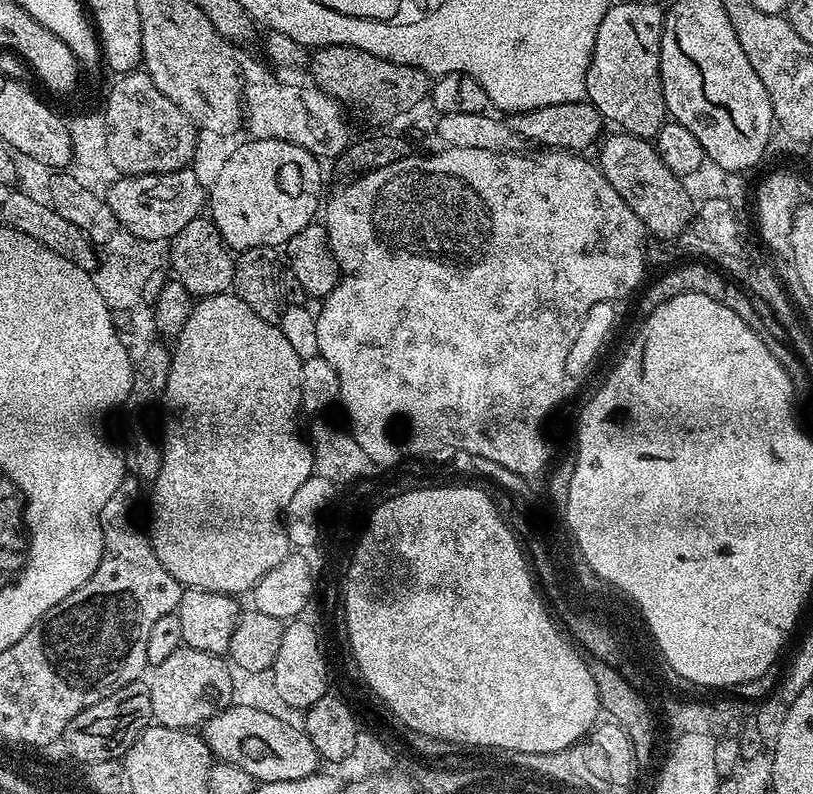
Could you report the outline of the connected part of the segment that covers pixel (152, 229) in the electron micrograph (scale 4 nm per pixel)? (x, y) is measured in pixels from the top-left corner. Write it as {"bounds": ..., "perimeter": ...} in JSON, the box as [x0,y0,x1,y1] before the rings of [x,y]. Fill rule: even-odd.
{"bounds":[106,167,206,241],"perimeter":[[[187,167],[178,169],[177,172],[147,173],[145,176],[130,176],[126,181],[114,181],[107,189],[106,199],[110,210],[114,210],[117,225],[140,240],[171,241],[172,237],[178,234],[178,230],[186,226],[186,222],[197,219],[201,215],[206,204],[205,185],[200,185],[199,178],[192,171],[191,167]]]}

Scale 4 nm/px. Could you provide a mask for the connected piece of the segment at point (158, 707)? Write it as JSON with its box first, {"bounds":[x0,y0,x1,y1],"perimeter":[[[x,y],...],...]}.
{"bounds":[146,646,233,730],"perimeter":[[[181,646],[170,654],[170,658],[165,658],[163,662],[158,662],[147,677],[146,683],[150,690],[150,706],[152,707],[152,719],[157,724],[167,728],[186,728],[189,730],[199,729],[214,714],[223,712],[225,708],[233,703],[230,674],[228,673],[230,664],[224,656],[215,656],[202,650],[194,650],[187,646]]]}

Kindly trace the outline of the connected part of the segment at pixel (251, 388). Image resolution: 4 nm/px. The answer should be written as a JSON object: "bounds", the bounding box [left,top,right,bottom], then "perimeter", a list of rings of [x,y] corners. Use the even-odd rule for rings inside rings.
{"bounds":[146,291,314,597],"perimeter":[[[231,291],[223,292],[217,296],[205,296],[197,299],[192,306],[190,318],[186,318],[186,326],[182,326],[179,336],[175,337],[172,353],[172,369],[170,379],[166,382],[166,390],[162,401],[162,408],[168,411],[164,420],[164,436],[162,435],[163,452],[161,454],[161,469],[156,480],[150,484],[152,489],[152,521],[146,524],[146,535],[152,541],[152,549],[166,566],[168,573],[184,588],[201,588],[211,592],[221,592],[227,596],[239,597],[240,592],[251,593],[254,585],[262,578],[262,574],[270,574],[282,558],[286,558],[290,551],[288,536],[284,532],[282,517],[284,507],[294,498],[298,486],[306,482],[306,478],[314,475],[312,466],[311,447],[300,437],[296,429],[296,415],[301,415],[300,403],[300,362],[298,354],[282,334],[276,324],[266,322],[242,302]]]}

